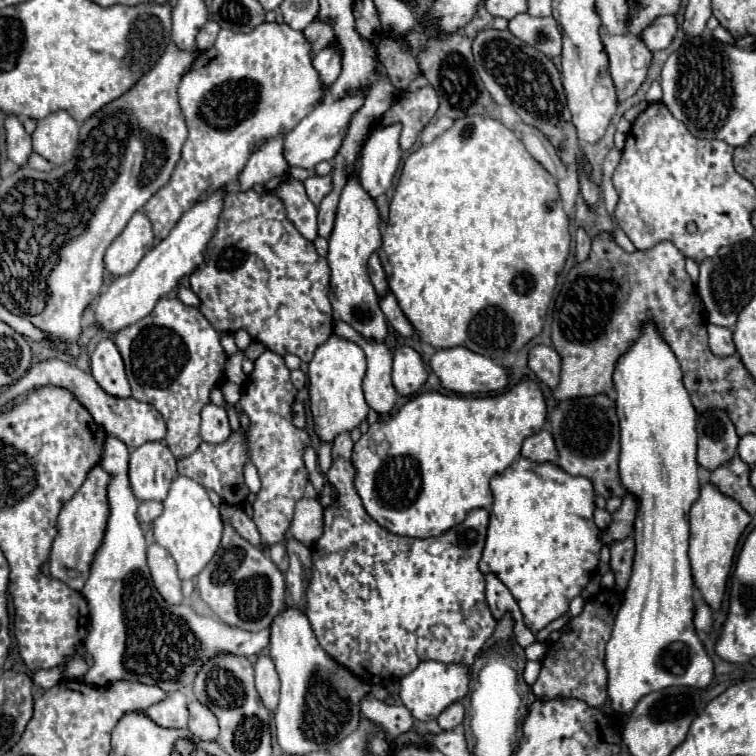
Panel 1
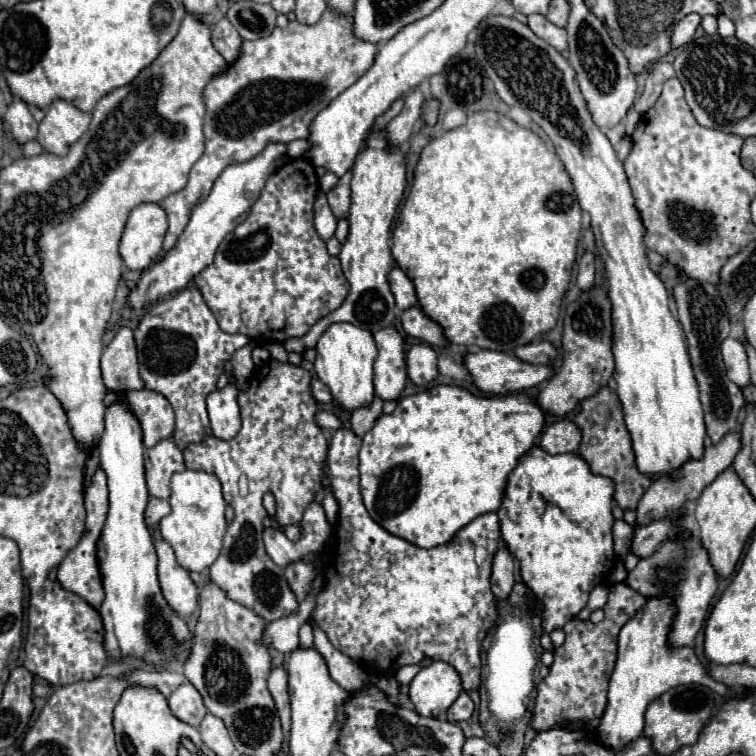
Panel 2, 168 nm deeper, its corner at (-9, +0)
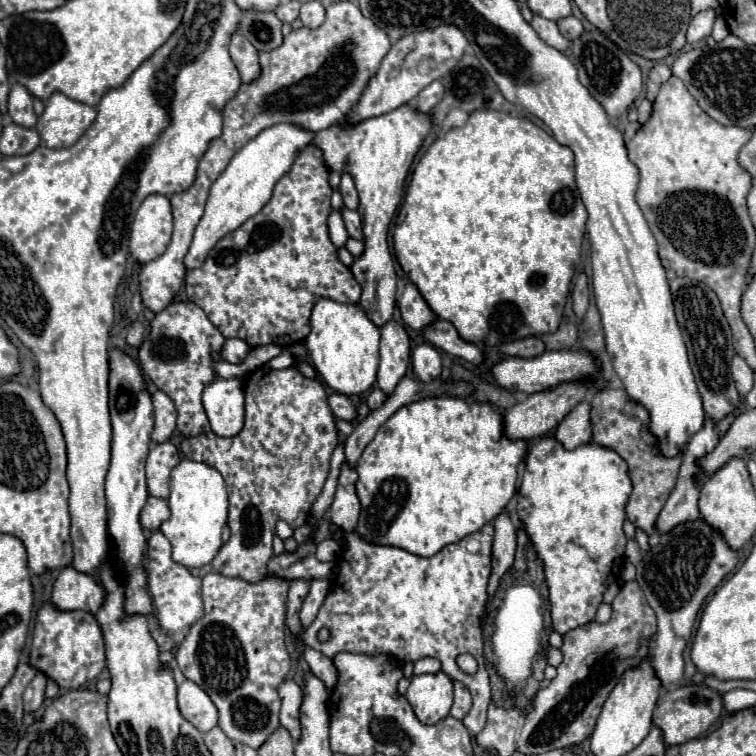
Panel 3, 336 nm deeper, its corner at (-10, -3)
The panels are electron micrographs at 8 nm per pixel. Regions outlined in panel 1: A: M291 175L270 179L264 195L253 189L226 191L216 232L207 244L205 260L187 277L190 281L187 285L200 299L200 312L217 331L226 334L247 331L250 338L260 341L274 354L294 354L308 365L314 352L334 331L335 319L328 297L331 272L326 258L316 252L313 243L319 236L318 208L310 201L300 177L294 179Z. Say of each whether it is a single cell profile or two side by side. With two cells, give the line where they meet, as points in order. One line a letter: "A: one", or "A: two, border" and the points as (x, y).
A: two, border (267, 192), (277, 196), (284, 207), (285, 215), (293, 226), (312, 242)

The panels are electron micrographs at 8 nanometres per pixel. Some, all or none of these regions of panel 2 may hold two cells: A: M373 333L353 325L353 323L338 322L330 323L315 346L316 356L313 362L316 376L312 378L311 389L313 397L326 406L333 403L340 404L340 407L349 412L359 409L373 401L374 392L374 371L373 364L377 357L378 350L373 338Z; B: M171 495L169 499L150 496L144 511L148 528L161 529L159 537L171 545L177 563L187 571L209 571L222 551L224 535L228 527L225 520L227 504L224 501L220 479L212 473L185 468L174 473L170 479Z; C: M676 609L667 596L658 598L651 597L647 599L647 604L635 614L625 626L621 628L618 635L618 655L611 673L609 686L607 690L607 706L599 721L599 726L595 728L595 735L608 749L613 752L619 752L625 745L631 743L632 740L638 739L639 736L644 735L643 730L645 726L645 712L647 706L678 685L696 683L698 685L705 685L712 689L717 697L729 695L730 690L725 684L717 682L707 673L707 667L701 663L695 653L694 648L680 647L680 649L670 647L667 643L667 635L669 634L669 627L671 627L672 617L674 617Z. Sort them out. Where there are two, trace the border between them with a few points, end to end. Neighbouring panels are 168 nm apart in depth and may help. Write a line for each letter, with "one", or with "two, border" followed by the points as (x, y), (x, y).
A: two, border (316, 375), (330, 390), (330, 395), (335, 402)
B: two, border (168, 499), (170, 511), (159, 522), (158, 527)
C: one

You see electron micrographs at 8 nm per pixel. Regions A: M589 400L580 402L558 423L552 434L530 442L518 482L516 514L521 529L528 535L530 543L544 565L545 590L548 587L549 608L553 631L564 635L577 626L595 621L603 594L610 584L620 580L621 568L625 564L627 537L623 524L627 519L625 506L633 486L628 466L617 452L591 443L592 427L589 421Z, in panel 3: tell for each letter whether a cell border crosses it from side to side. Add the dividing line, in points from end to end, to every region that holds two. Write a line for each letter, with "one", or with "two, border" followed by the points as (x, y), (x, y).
A: two, border (552, 434), (566, 449), (572, 449), (583, 443), (590, 443)

